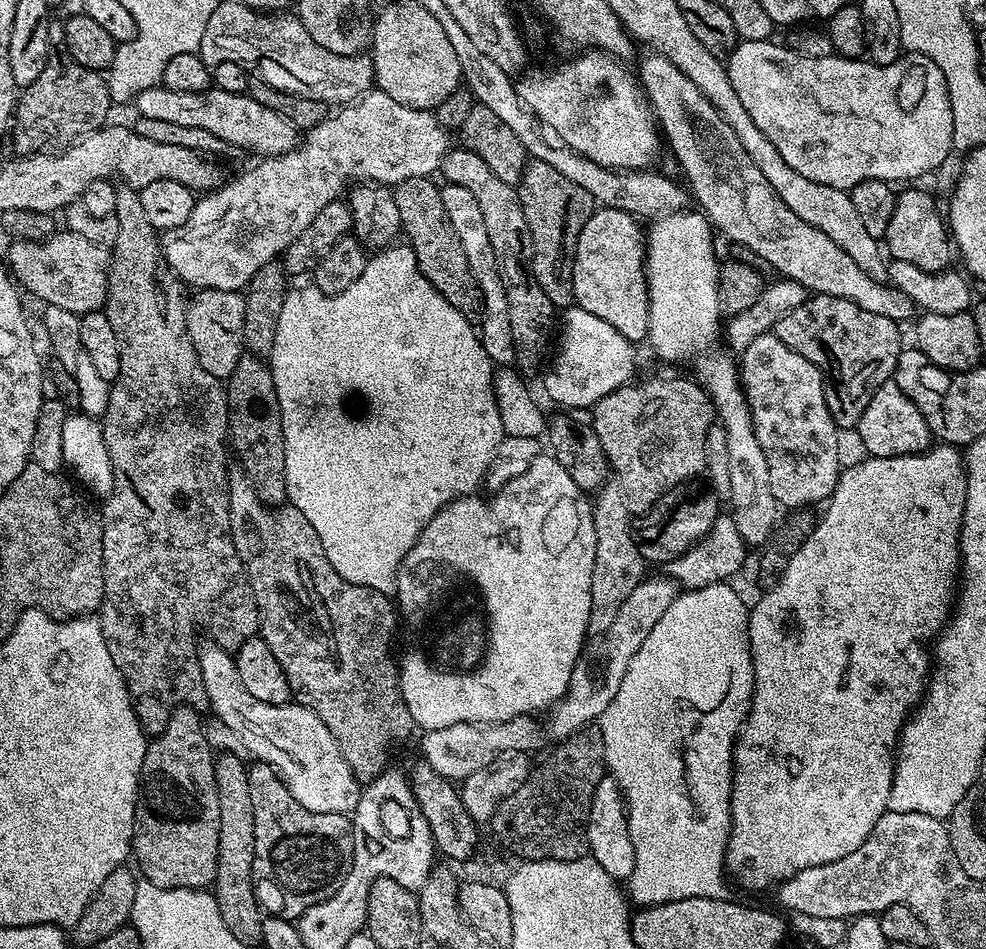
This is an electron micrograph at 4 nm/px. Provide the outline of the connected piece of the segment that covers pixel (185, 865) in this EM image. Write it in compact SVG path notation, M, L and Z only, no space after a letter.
M185 706L176 709L172 713L170 722L166 722L166 726L161 732L155 733L148 740L148 749L144 755L144 761L140 767L140 790L138 793L138 803L136 806L136 817L134 818L134 826L132 827L132 850L131 855L136 856L135 867L138 869L139 875L145 880L149 880L154 886L162 886L163 888L203 888L215 885L216 867L218 866L218 818L220 811L218 810L218 786L214 778L214 749L206 740L203 734L202 716L196 713L197 709L192 706Z

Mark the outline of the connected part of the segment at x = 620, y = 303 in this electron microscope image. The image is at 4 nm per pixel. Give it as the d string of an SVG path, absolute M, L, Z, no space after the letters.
M597 207L578 234L574 254L574 301L582 310L610 322L622 338L643 341L648 334L650 306L648 279L644 277L642 232L636 229L637 217L613 208Z

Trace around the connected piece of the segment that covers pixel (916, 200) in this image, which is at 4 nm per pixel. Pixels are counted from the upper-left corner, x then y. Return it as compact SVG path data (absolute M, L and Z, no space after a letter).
M908 186L903 193L897 195L894 212L891 214L890 224L887 227L883 241L887 255L894 260L910 262L912 265L918 266L919 269L927 272L945 271L951 264L950 254L952 255L952 243L949 229L947 228L943 215L938 214L938 208L928 192L916 188L920 186Z

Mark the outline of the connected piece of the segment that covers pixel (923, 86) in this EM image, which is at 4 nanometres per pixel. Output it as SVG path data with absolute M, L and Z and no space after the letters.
M771 39L766 40L740 40L733 52L726 57L726 67L730 86L734 86L734 94L738 94L739 101L746 108L746 114L758 126L762 132L774 144L774 150L790 166L790 170L798 170L802 178L810 178L810 182L822 182L822 186L834 186L850 190L858 182L863 180L908 180L904 182L916 182L919 176L932 172L948 155L954 152L952 147L952 135L954 134L954 118L950 106L950 94L946 86L946 78L942 70L930 58L926 58L920 52L909 52L901 54L893 64L874 64L867 58L851 60L845 56L835 54L815 54L816 56L799 56L797 49L792 46L785 46L783 43L772 44Z

